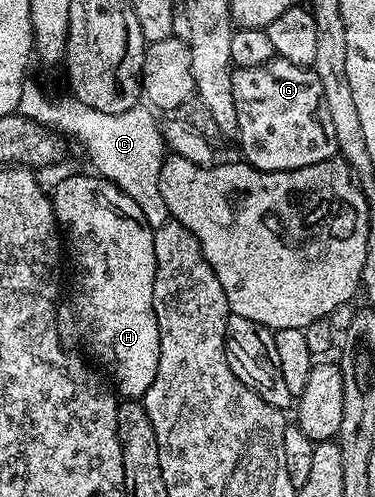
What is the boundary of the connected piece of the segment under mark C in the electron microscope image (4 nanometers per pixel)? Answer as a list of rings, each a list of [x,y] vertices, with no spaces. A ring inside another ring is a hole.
[[[28,78],[25,79],[22,94],[19,95],[17,113],[65,137],[76,136],[94,164],[93,169],[135,200],[149,228],[155,230],[169,223],[171,216],[168,200],[162,197],[160,188],[161,170],[168,150],[163,131],[158,120],[156,124],[151,107],[137,104],[121,114],[107,114],[86,106],[71,94],[53,99],[38,83]]]

